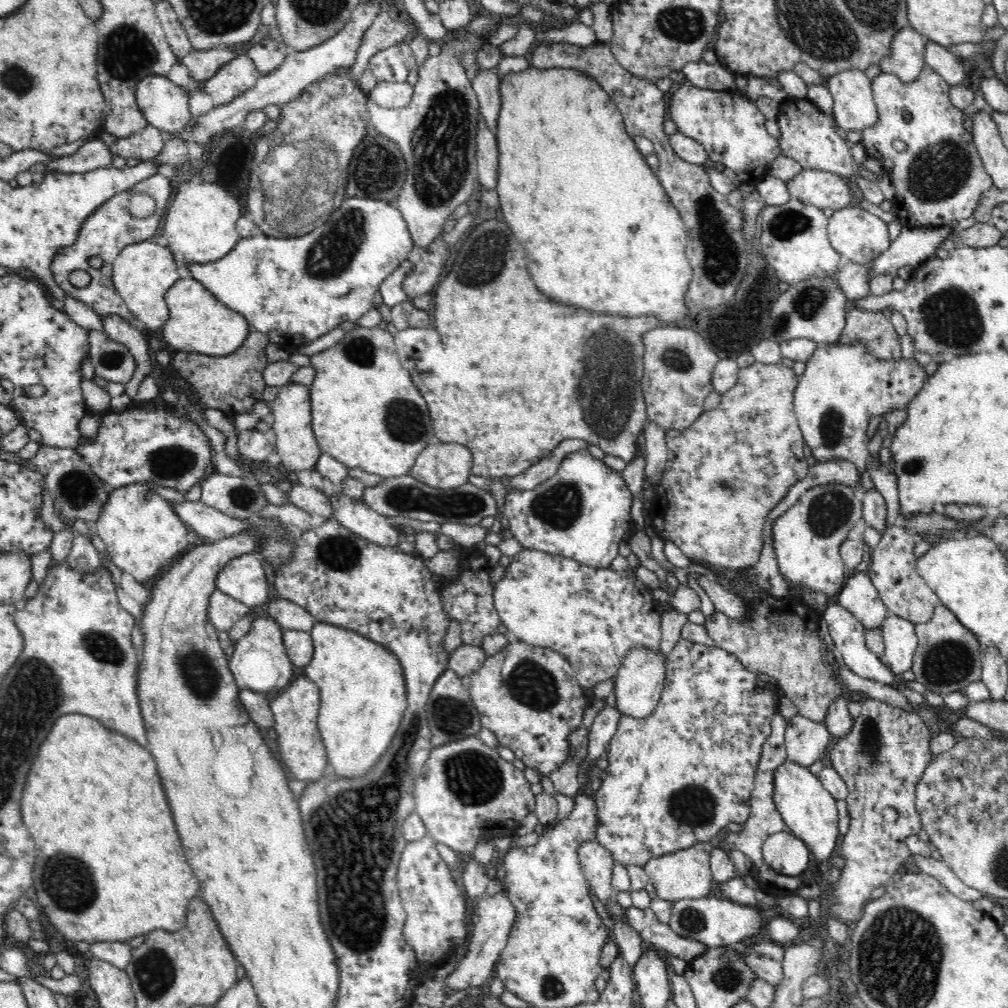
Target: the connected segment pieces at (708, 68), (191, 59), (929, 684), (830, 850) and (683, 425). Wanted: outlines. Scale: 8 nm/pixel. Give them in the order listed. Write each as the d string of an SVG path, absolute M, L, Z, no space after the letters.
M702 59L686 64L682 71L685 78L698 88L726 91L736 87L733 73L720 63L712 65Z
M214 48L206 51L194 50L191 54L178 58L188 71L190 77L195 81L205 82L212 78L224 64L228 64L230 60L234 60L238 56L238 52L232 48Z
M936 604L932 618L928 622L914 624L918 637L918 646L914 654L912 672L916 682L927 687L928 691L943 697L952 692L963 690L971 682L982 678L983 650L978 639L956 618L956 615L944 606Z
M785 759L774 772L774 802L784 822L796 838L803 840L811 852L818 871L827 873L832 868L829 860L839 845L838 810L836 799L824 788L817 775L795 762Z
M662 325L642 334L644 341L644 374L642 374L642 391L647 407L649 421L658 424L666 432L691 428L696 420L705 414L704 400L715 392L712 388L712 370L719 356L706 344L701 334L694 327L680 328L678 325Z

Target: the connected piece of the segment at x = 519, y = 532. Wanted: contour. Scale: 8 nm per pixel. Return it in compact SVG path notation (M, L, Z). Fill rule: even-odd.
M582 450L566 456L556 474L534 490L507 490L501 517L524 549L562 555L604 569L618 556L620 542L627 540L632 499L620 472Z

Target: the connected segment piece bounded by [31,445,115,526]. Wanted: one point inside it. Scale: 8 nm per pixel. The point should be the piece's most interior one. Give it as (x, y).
(79, 494)

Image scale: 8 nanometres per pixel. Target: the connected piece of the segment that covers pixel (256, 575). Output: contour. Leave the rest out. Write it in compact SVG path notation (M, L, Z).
M242 554L230 559L217 574L216 588L251 608L266 604L270 588L266 579L268 571L262 563L258 554Z

